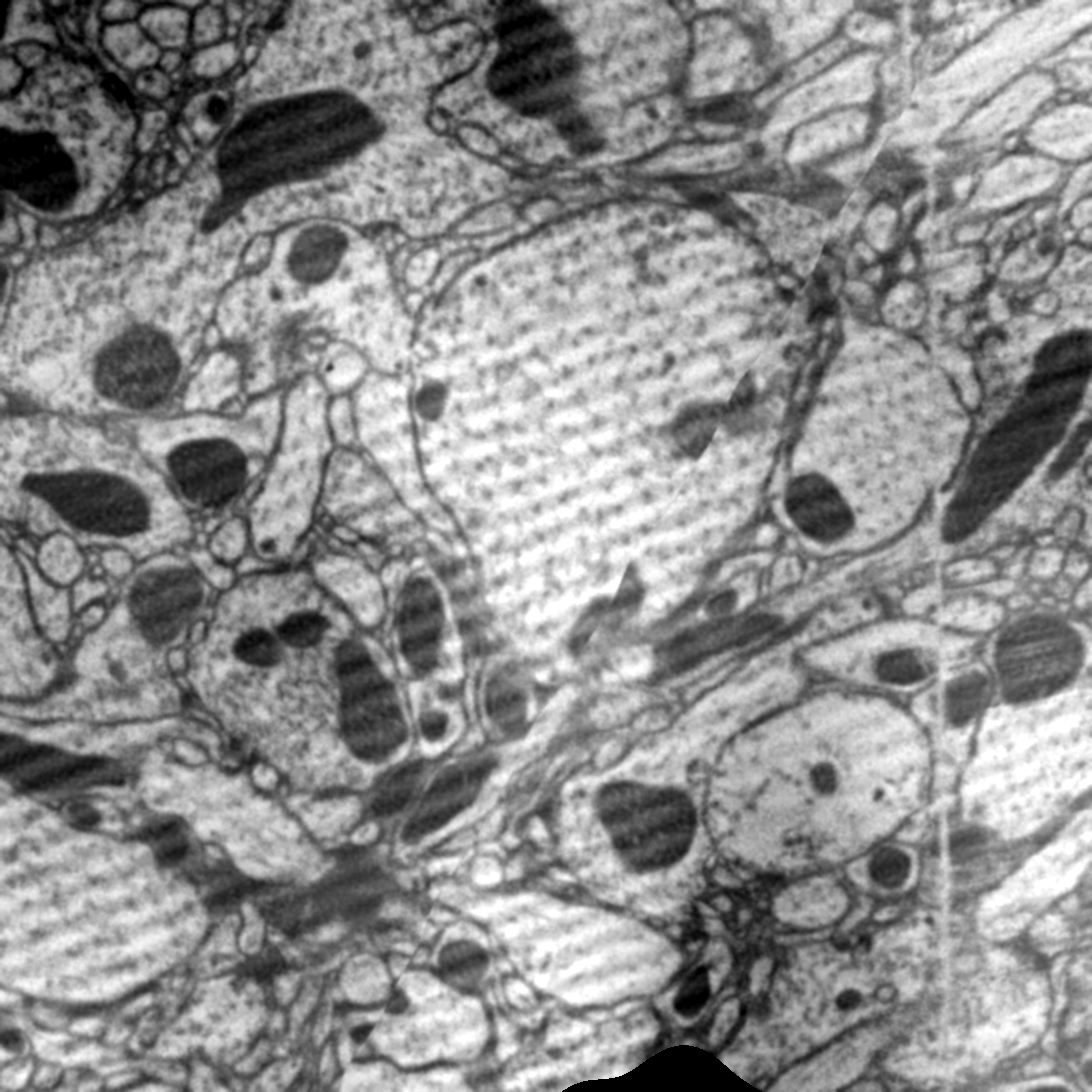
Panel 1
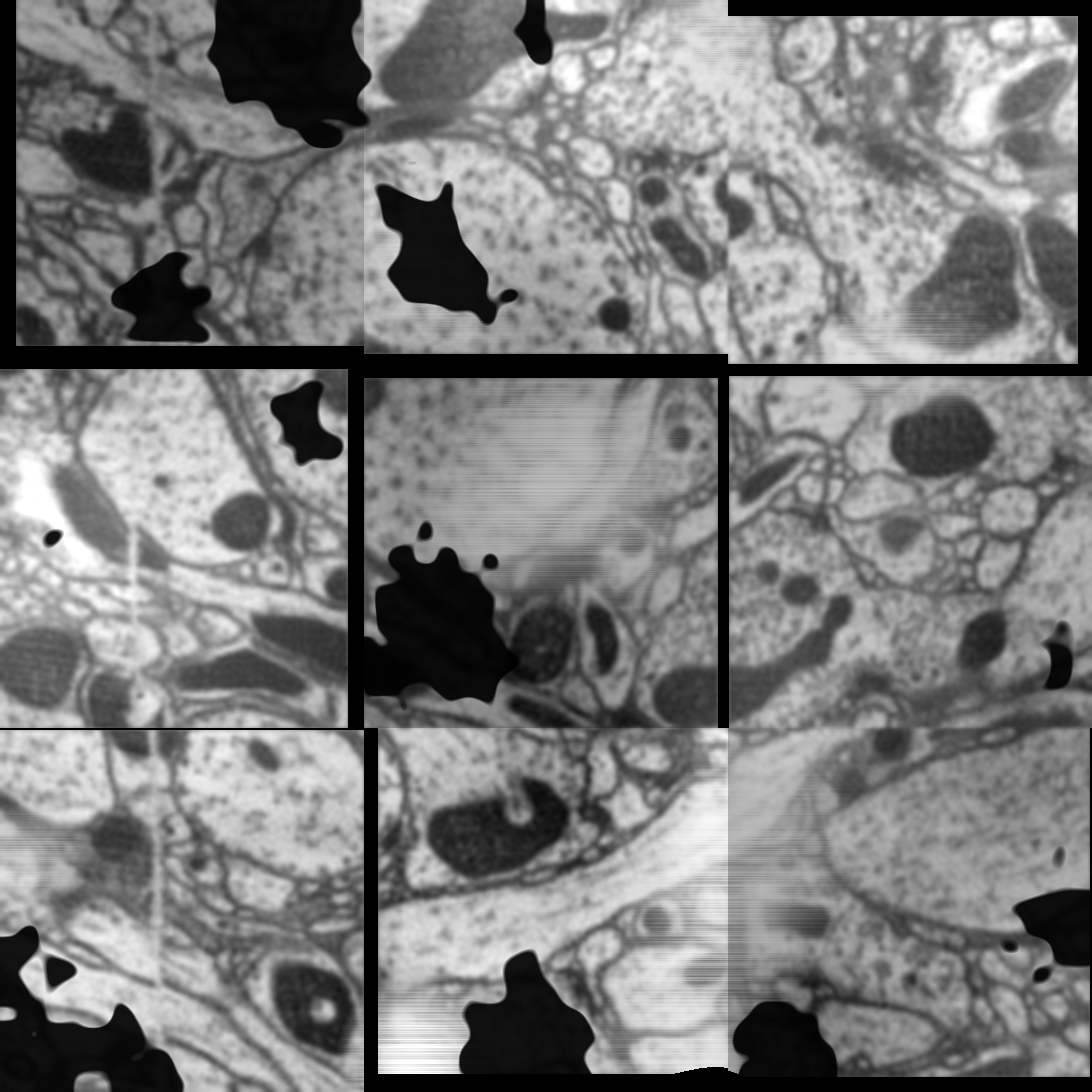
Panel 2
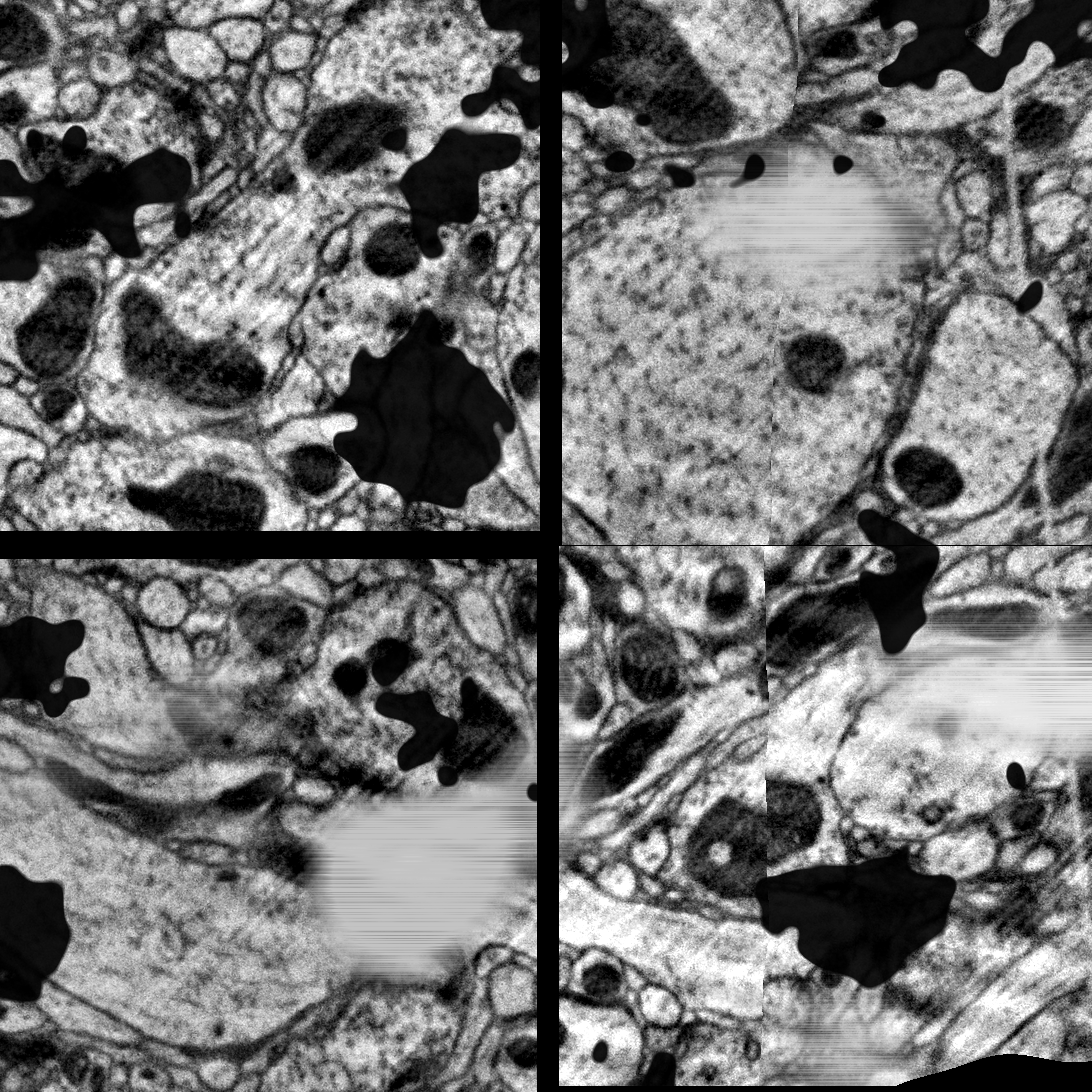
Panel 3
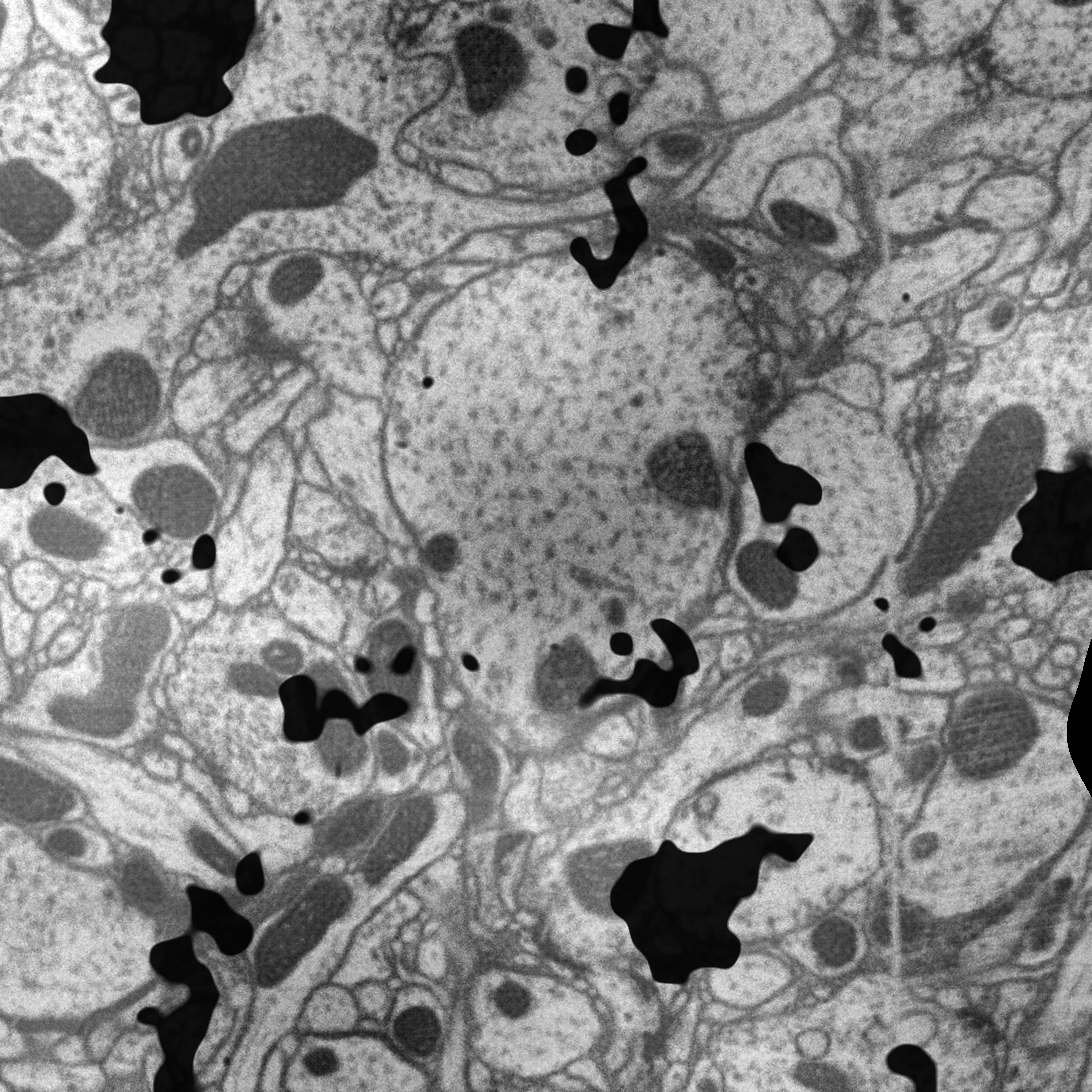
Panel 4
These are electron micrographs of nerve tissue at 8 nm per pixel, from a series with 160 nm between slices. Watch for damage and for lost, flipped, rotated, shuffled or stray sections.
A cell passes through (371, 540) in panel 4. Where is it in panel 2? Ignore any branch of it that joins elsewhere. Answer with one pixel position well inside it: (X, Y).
(686, 448)

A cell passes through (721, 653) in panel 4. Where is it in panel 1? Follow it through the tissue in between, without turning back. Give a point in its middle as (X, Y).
(788, 570)

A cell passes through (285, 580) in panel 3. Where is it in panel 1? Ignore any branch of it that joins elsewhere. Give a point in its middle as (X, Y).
(222, 576)

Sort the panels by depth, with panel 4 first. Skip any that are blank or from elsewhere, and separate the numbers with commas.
4, 1, 3, 2

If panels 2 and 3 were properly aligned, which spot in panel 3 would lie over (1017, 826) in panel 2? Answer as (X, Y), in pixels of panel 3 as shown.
(192, 951)

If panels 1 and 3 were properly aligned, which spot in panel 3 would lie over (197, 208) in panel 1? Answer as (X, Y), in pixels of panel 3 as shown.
(274, 208)

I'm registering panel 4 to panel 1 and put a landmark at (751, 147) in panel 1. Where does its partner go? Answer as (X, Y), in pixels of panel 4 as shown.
(729, 181)

